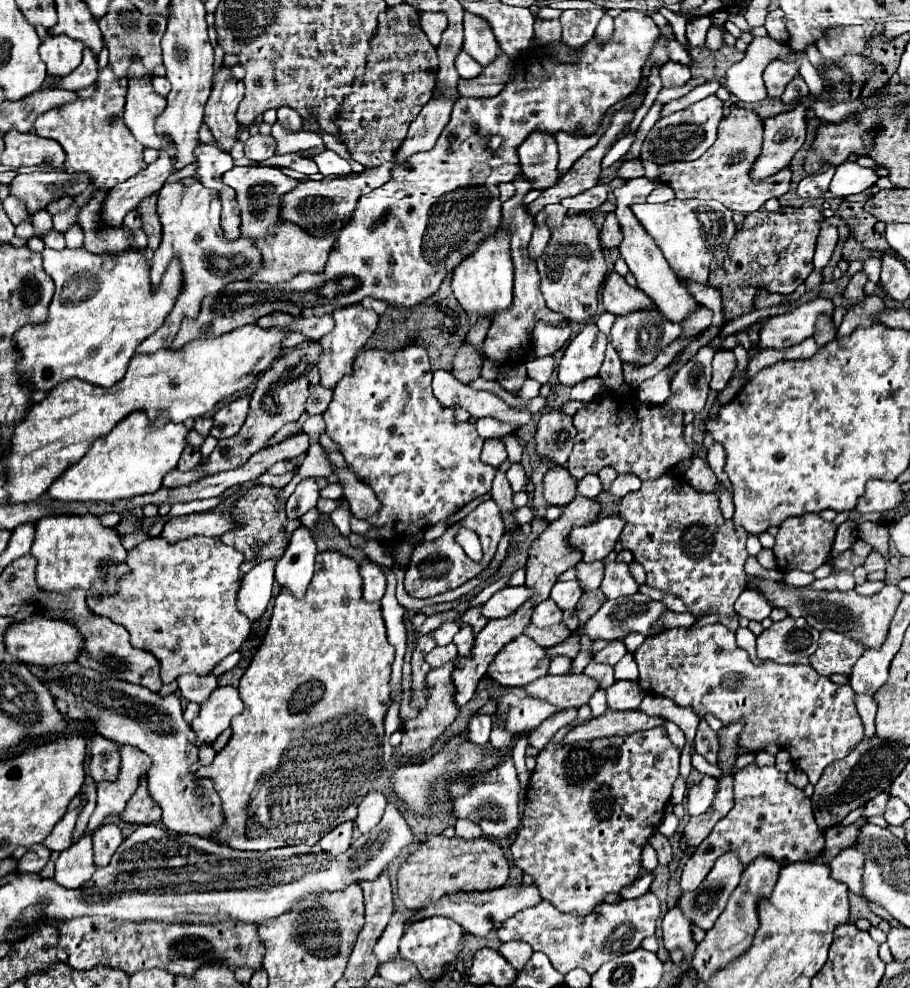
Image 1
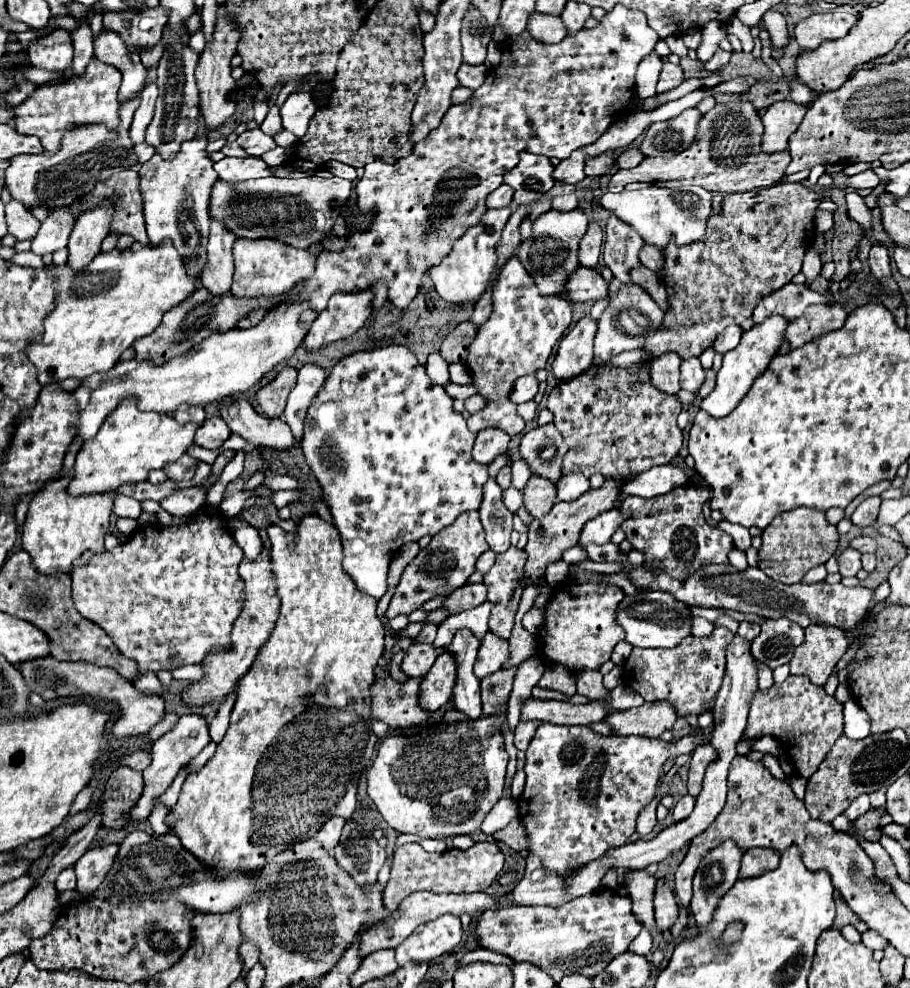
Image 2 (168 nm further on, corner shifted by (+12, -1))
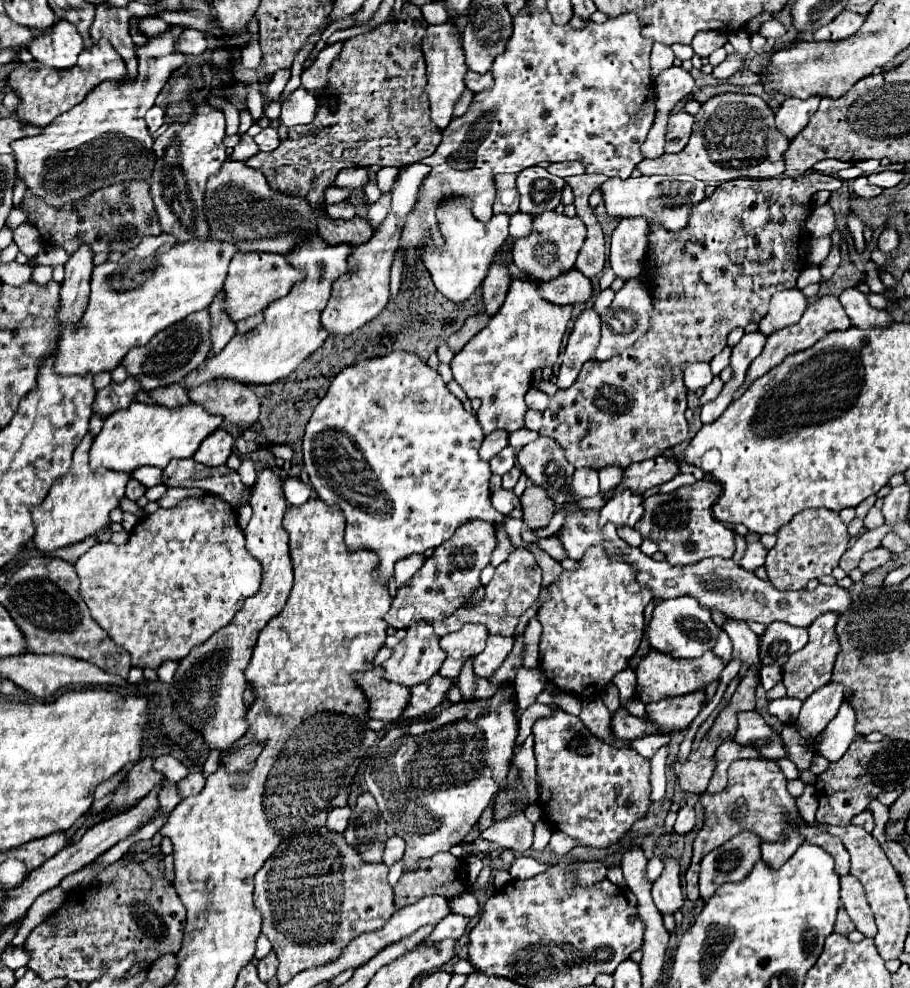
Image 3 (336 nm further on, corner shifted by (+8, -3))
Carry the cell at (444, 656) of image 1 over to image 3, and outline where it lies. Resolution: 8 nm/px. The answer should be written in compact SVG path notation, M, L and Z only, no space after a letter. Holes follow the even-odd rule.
M417 622L407 628L405 638L393 648L393 654L389 656L389 660L383 662L383 670L385 670L383 676L389 682L411 688L415 684L423 684L433 674L437 674L443 660L445 660L445 652L439 646L439 636L433 632L433 626L429 622Z

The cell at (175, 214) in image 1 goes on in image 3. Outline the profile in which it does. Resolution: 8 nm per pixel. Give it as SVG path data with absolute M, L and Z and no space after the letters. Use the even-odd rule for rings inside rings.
M199 104L189 124L173 124L159 138L155 138L153 150L157 164L151 176L151 196L159 214L163 232L173 234L179 242L191 238L209 238L209 226L203 212L205 182L215 174L227 158L225 146L225 114L211 104Z

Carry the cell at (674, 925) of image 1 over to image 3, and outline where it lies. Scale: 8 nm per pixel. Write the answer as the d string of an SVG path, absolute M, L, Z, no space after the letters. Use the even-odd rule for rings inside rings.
M667 858L661 876L651 886L651 896L661 914L673 914L683 906L683 892L679 880L679 860Z

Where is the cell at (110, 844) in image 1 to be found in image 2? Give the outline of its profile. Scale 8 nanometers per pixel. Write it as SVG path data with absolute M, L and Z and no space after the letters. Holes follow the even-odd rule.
M117 844L89 848L75 864L77 890L83 894L91 894L93 890L97 890L111 868L115 854L117 854Z

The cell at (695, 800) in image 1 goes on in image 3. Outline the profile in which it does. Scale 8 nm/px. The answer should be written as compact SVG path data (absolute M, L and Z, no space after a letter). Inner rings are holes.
M681 806L681 810L677 812L677 822L675 822L675 832L685 836L693 830L695 826L695 810L691 806Z

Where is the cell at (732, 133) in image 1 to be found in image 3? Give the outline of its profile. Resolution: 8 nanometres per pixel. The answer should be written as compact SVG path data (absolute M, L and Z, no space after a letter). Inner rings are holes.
M719 94L701 104L701 110L695 114L693 134L681 152L645 158L637 164L637 170L647 176L691 174L707 184L733 178L777 178L785 170L783 152L787 144L789 140L775 126L775 112L763 98L753 94Z

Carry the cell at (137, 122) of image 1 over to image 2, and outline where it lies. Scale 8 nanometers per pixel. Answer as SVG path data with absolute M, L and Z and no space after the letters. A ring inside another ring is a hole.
M101 30L95 38L95 58L121 72L123 82L119 88L119 104L125 104L141 94L147 82L147 68L141 64L139 52L129 52L117 34Z

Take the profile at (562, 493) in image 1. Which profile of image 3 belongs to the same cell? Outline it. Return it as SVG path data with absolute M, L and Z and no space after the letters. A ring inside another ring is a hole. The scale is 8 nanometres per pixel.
M529 484L521 496L521 510L523 510L523 522L531 530L545 528L549 520L555 514L555 504L551 498L547 498L547 492L535 484Z

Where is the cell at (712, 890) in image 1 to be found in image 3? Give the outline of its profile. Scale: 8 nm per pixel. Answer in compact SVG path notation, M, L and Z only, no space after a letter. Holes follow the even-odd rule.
M749 830L733 836L717 850L711 850L701 862L699 890L701 898L709 900L719 884L741 882L761 858L761 838Z

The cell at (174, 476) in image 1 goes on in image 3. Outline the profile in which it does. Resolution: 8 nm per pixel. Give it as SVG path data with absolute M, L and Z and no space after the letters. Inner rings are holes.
M137 468L137 472L133 472L133 478L145 484L145 488L151 488L151 486L161 484L161 470L159 468Z

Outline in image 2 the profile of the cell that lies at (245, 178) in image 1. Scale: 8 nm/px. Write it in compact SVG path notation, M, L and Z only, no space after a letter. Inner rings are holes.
M223 158L221 162L213 164L213 170L219 174L219 178L227 184L237 184L253 178L265 178L271 176L269 166L261 158Z

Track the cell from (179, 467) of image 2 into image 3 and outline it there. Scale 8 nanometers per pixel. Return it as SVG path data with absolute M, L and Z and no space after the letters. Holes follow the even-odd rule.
M193 458L185 460L171 460L163 470L163 484L165 486L179 486L179 488L201 488L225 498L231 506L237 506L241 496L249 498L249 490L241 484L241 478L235 470L227 466L209 468Z

